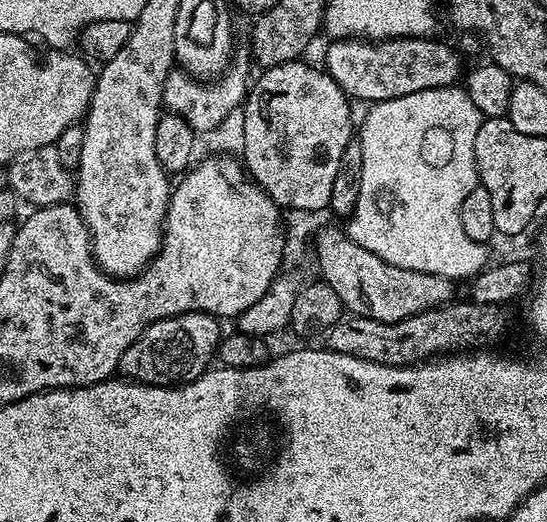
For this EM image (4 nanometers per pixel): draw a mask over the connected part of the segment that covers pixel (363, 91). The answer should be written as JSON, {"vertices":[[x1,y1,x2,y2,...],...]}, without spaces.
{"vertices":[[432,36,392,37,386,41,333,39,325,49,323,68,354,102,376,103,399,99,415,91,457,85,463,73,461,54,450,42,448,45,445,41,433,40]]}

